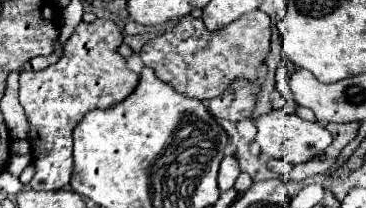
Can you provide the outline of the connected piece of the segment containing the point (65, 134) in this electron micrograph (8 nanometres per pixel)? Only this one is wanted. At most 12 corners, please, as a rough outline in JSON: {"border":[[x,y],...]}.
{"border":[[111,19],[81,21],[57,65],[22,70],[35,191],[73,173],[73,129],[139,75]]}

